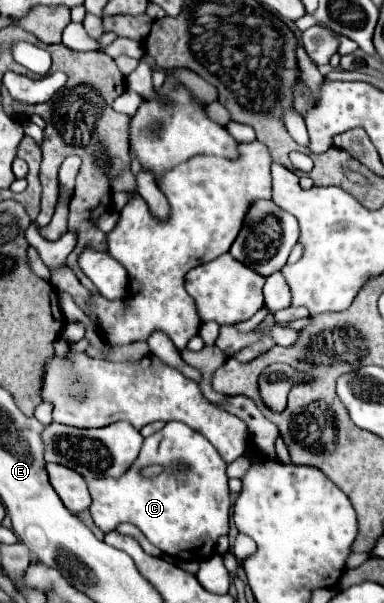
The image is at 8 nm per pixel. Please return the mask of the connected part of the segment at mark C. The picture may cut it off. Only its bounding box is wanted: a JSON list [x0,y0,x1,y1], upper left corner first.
[88,422,230,562]

